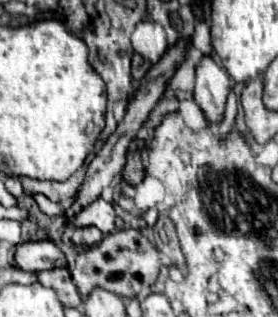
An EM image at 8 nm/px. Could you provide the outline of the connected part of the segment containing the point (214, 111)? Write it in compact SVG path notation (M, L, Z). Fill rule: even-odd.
M204 57L196 69L194 101L202 109L206 121L220 123L224 119L226 97L230 93L230 77L216 65L212 57Z

